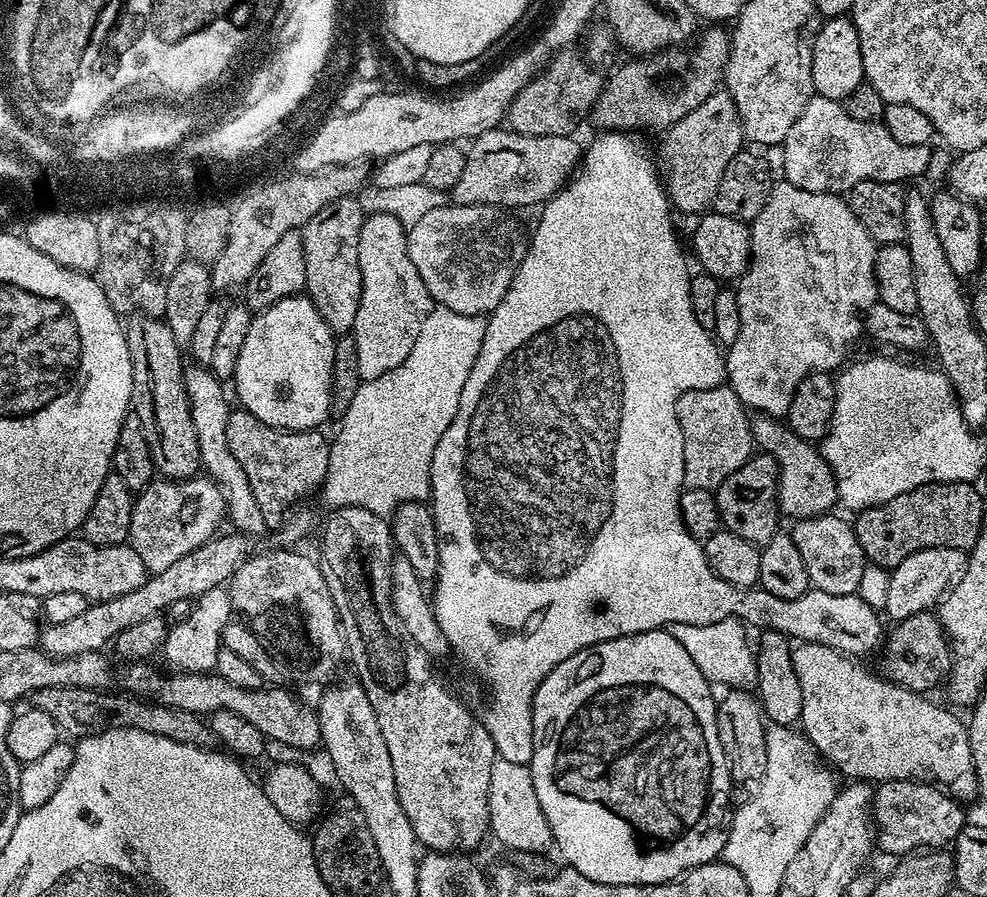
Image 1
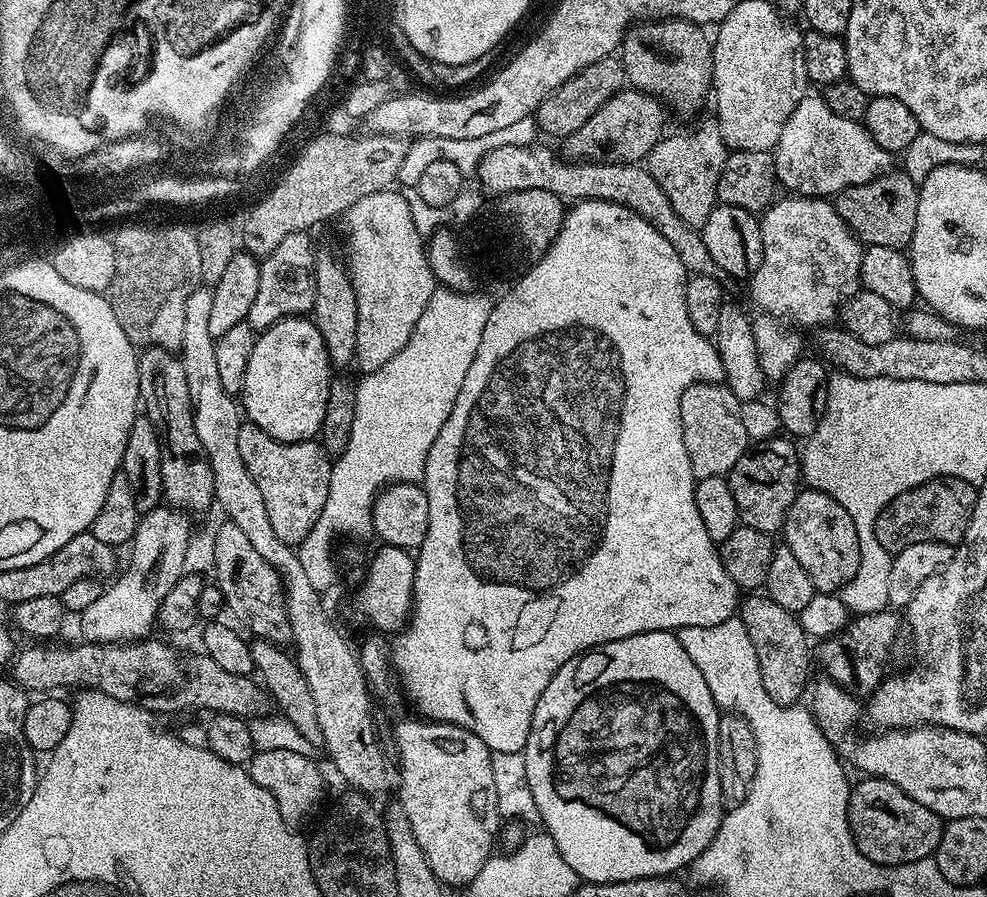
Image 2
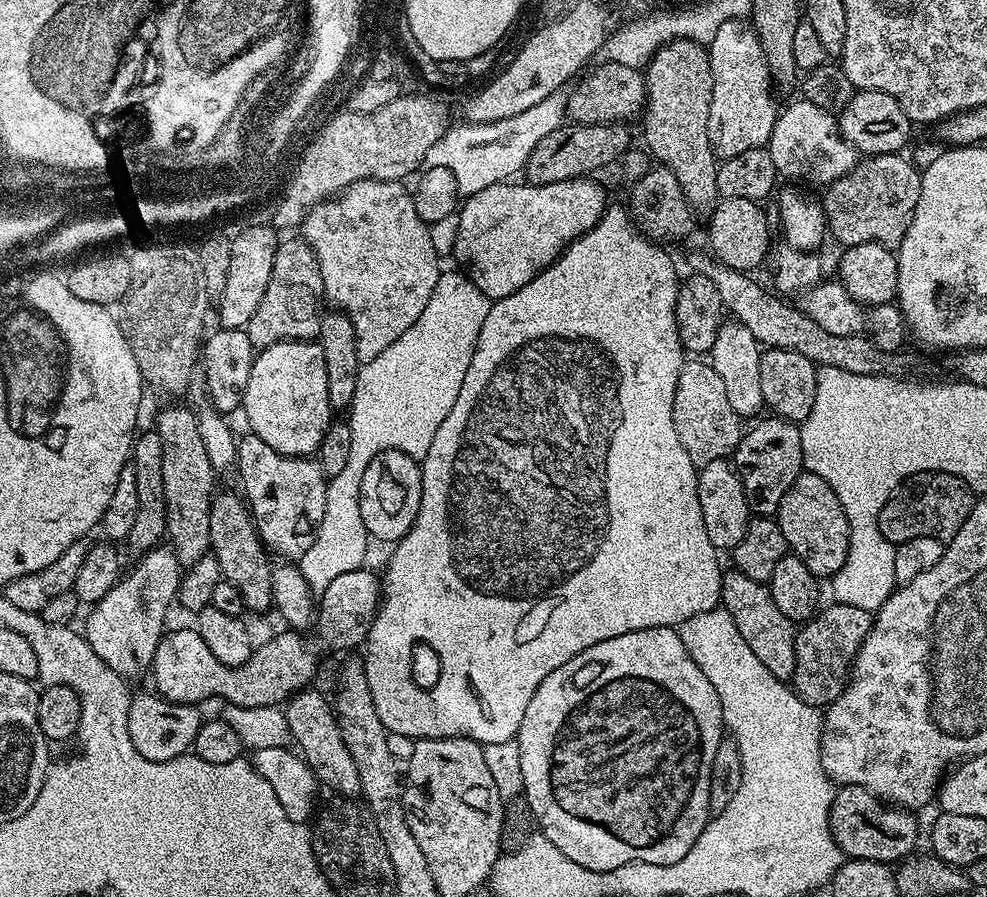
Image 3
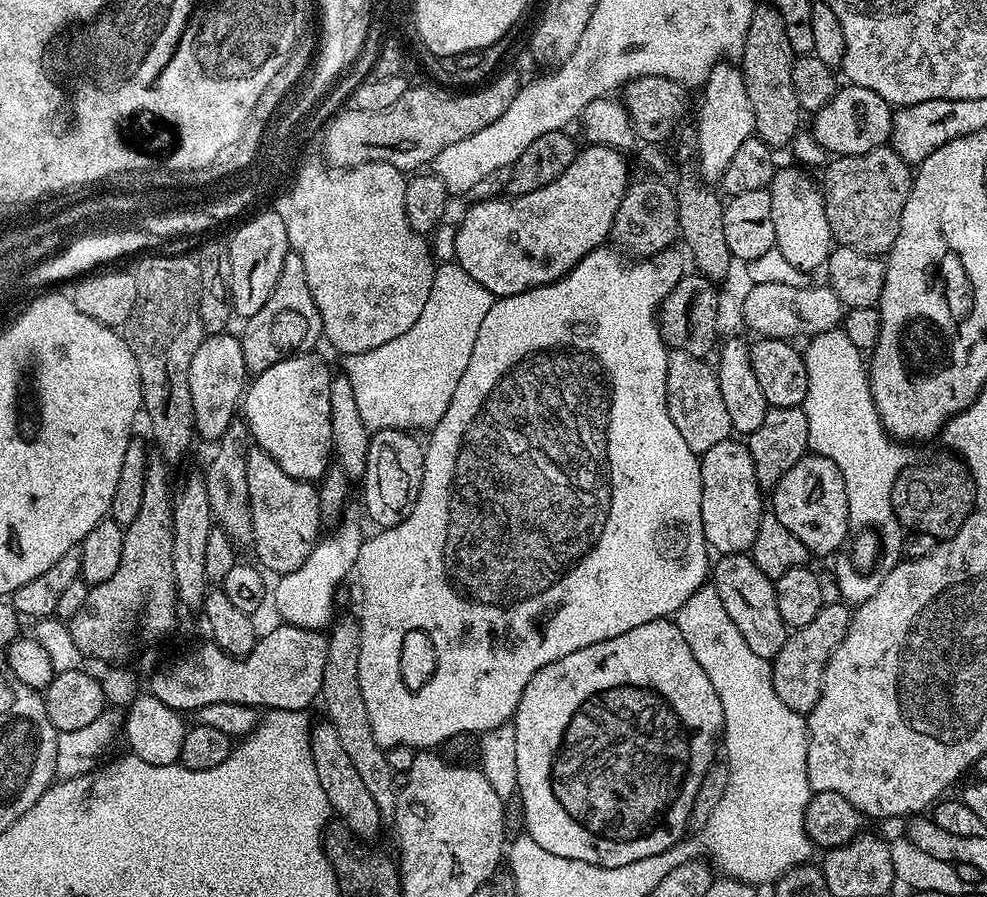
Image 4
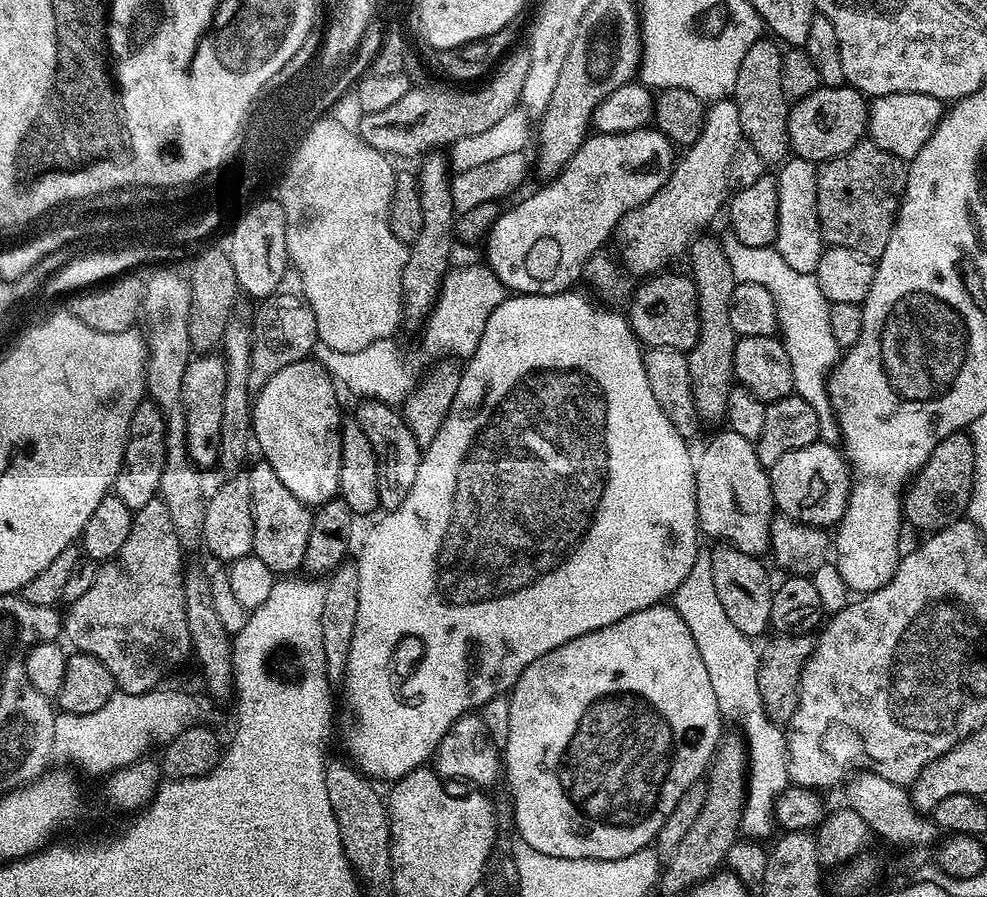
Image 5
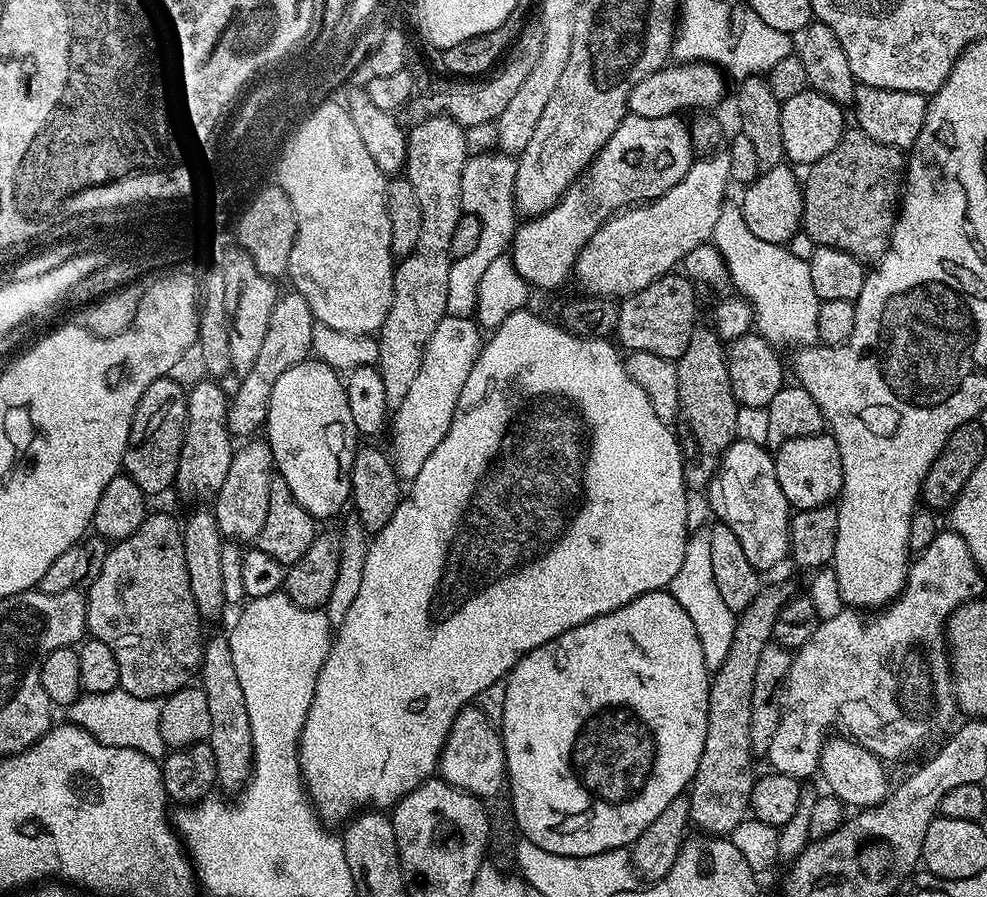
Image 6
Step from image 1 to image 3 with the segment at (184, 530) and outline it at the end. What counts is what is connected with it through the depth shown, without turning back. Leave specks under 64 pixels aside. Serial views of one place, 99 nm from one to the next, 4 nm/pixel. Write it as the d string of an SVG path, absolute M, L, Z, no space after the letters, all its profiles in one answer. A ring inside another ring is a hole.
M157 546L149 548L139 557L140 561L132 569L125 571L120 580L97 604L91 605L88 621L82 627L82 635L88 641L88 645L110 666L119 676L127 679L144 672L147 673L152 667L152 659L158 644L166 633L164 623L168 620L168 607L173 606L177 599L180 588L182 569L178 558L172 553L171 547Z

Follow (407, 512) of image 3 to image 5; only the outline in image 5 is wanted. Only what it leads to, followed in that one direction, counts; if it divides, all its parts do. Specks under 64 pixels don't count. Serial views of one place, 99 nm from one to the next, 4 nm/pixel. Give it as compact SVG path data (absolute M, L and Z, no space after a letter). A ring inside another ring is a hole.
M365 399L364 404L354 412L355 420L366 430L366 438L370 438L370 446L374 446L374 458L378 462L378 494L380 508L391 510L406 502L406 494L410 494L410 486L414 486L414 477L418 474L418 466L422 455L422 447L415 440L403 415L393 405L383 400Z

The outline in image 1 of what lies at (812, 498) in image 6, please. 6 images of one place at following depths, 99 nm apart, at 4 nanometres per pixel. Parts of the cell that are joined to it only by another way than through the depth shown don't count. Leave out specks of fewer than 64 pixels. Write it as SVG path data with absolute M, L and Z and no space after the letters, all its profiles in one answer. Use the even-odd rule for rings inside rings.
M825 514L797 519L790 528L794 538L794 546L798 546L798 554L802 554L802 562L806 562L806 574L812 588L822 590L826 594L856 595L858 582L862 582L862 570L866 566L866 557L862 546L856 541L856 529L840 516Z

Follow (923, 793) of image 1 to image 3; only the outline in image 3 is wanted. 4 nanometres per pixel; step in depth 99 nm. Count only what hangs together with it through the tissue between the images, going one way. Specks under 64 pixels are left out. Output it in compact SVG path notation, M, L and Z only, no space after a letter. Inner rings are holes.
M846 784L833 795L828 821L834 842L845 857L854 860L900 862L917 851L916 839L920 836L920 828L912 816L915 815L909 809L885 804L862 786Z

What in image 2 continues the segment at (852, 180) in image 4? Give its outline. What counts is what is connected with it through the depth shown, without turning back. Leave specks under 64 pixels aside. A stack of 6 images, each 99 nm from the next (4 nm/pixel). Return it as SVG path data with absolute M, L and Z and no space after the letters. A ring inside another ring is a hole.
M889 170L865 184L850 186L835 197L834 203L836 213L844 219L861 245L873 244L904 250L914 238L919 197L919 187L903 170Z

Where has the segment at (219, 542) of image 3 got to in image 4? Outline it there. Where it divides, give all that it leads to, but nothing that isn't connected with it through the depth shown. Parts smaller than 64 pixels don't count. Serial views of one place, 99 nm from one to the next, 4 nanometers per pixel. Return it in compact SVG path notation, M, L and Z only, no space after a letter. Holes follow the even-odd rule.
M236 418L226 430L226 434L222 434L222 438L215 441L216 453L213 454L208 469L203 469L202 472L215 527L223 531L236 546L241 546L241 544L248 546L252 543L250 489L246 486L246 454L249 447L248 426L243 419Z

